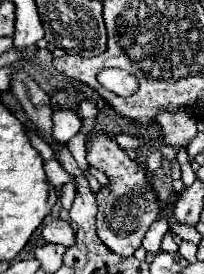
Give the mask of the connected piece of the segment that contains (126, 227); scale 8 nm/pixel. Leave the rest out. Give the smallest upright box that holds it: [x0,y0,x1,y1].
[88,135,158,257]

